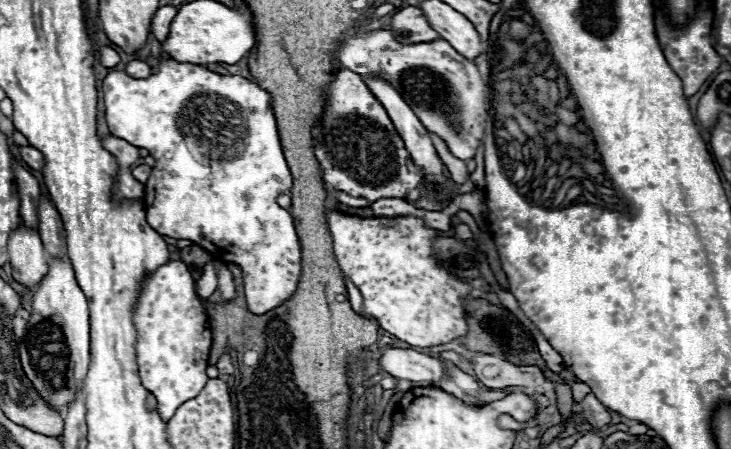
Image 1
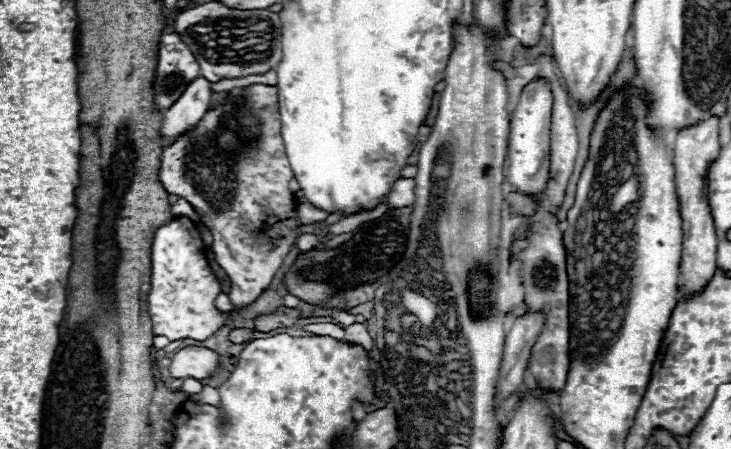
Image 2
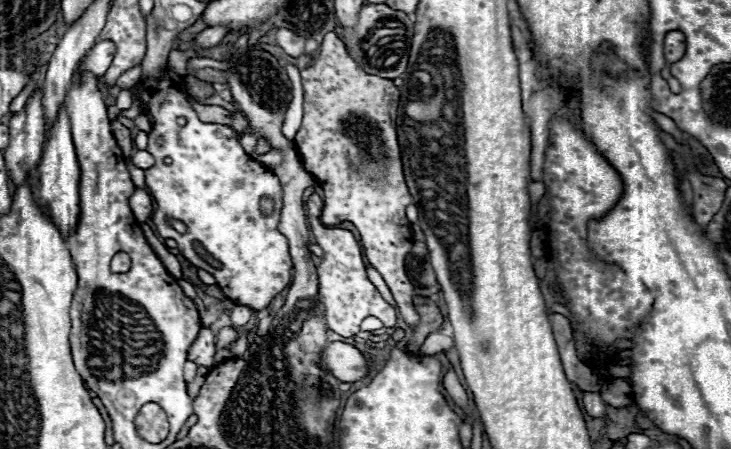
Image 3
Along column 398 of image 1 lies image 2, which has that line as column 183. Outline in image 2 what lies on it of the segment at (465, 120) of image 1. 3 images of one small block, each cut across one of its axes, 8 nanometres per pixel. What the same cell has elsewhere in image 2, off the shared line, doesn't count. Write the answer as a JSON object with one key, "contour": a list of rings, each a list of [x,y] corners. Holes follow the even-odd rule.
{"contour":[[[162,34],[158,46],[158,66],[154,74],[154,104],[158,110],[168,110],[186,90],[186,86],[200,76],[200,66],[188,46],[180,40],[178,34]]]}

